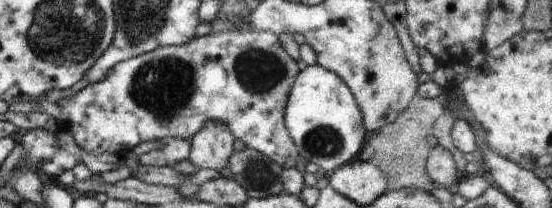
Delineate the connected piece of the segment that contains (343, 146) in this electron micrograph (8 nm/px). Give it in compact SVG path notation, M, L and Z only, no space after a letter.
M318 63L306 66L298 73L284 109L284 125L303 160L316 163L326 171L337 170L357 159L368 133L350 88L334 72Z

